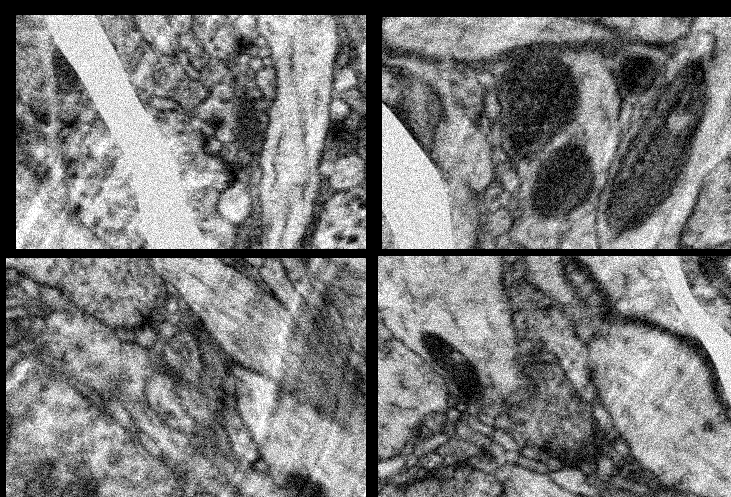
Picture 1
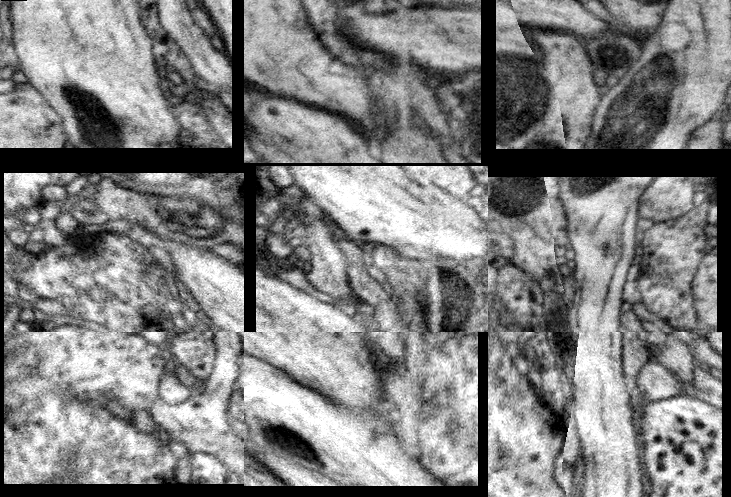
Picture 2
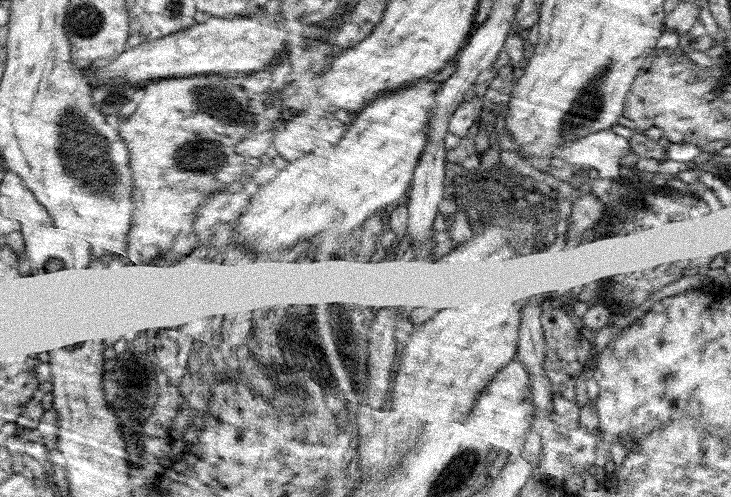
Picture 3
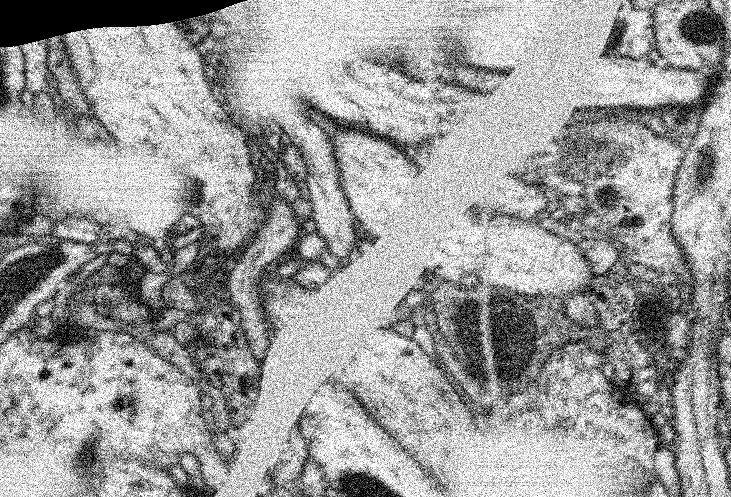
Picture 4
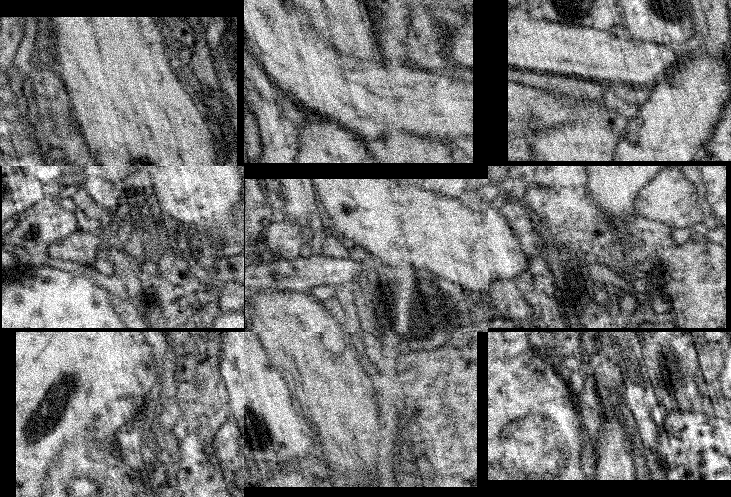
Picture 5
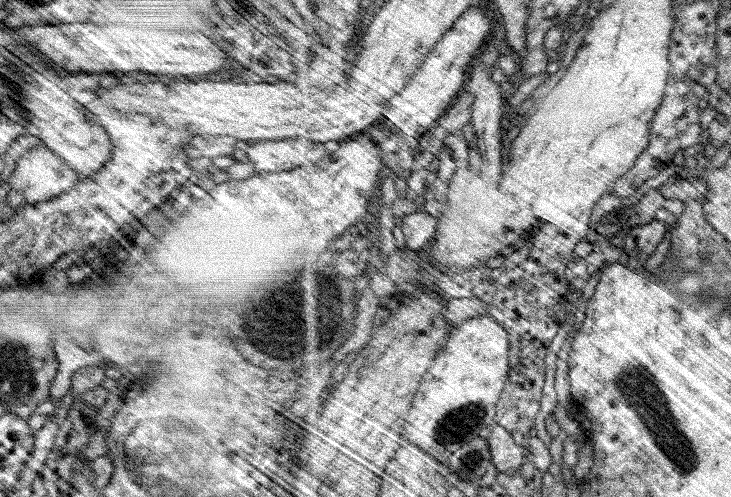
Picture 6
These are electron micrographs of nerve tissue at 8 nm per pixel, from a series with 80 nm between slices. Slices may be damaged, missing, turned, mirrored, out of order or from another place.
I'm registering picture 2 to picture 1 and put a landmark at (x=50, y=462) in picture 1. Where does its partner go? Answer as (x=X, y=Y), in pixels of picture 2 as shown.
(x=55, y=449)

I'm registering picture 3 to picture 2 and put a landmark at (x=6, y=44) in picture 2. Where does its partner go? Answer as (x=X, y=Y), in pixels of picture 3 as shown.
(x=678, y=0)

